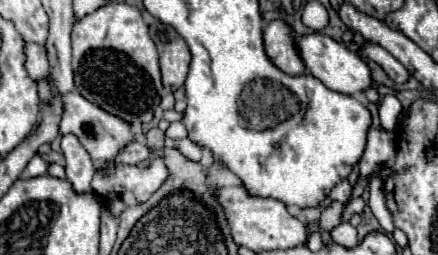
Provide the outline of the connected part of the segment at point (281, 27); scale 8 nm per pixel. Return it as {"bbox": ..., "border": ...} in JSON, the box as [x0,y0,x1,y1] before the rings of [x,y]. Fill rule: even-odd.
{"bbox":[264,20,306,76],"border":[[[280,20],[266,24],[266,28],[264,28],[264,52],[276,68],[280,68],[282,72],[286,72],[290,76],[298,76],[298,74],[306,72],[304,62],[300,60],[300,56],[296,52],[294,34],[290,32],[290,26],[280,22]]]}

